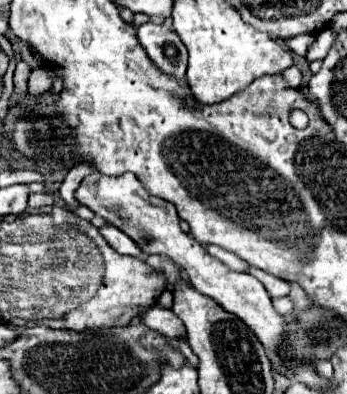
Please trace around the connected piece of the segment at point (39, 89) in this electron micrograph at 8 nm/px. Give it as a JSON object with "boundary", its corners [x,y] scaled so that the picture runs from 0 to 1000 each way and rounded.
{"boundary":[[[110,170],[110,175],[92,180],[81,221],[86,221],[86,246],[110,251],[150,226],[150,195],[138,190],[138,180],[127,170]]]}

